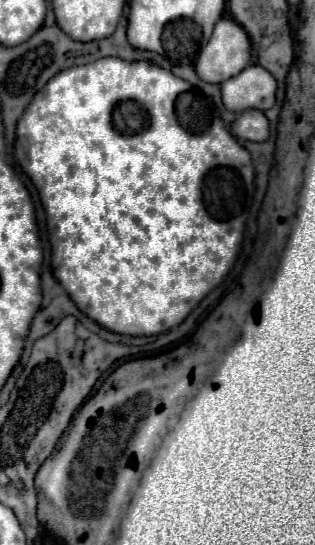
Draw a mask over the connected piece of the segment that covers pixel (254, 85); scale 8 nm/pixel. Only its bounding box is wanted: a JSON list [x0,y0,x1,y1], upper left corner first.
[222,64,276,112]

